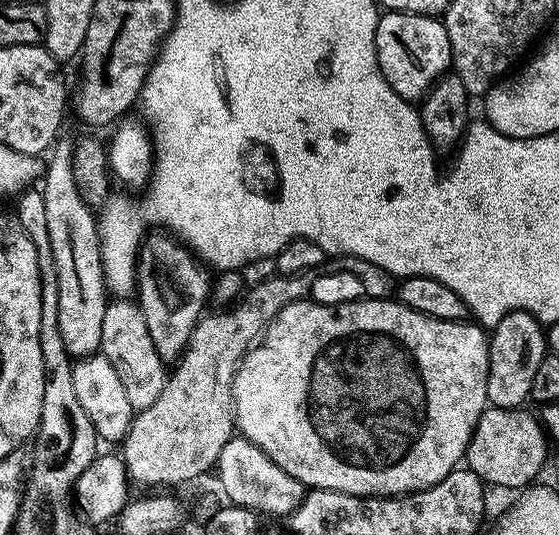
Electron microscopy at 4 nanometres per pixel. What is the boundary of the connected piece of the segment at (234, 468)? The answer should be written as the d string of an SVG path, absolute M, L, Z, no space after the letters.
M235 434L228 442L224 442L224 450L220 450L220 458L216 465L218 472L218 484L221 495L227 496L231 505L239 508L246 508L252 513L266 516L282 516L289 518L296 506L304 500L307 494L307 487L301 484L288 470L280 470L260 446L256 446L247 436Z

